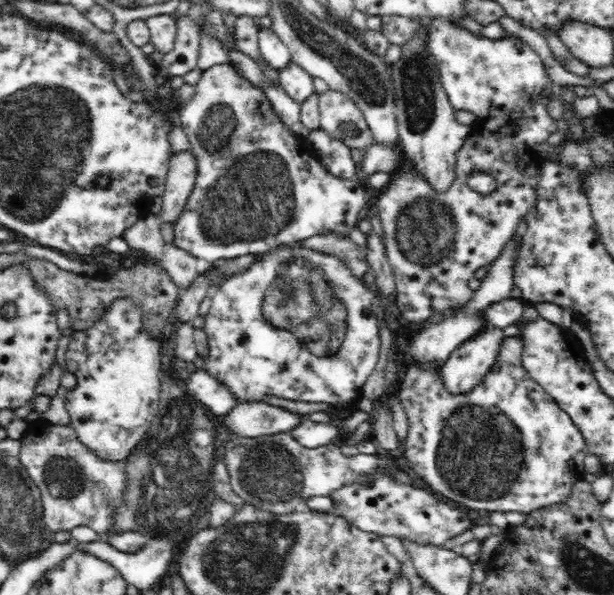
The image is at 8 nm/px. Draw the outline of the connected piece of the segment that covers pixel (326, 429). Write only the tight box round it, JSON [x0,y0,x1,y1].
[290,418,339,447]

